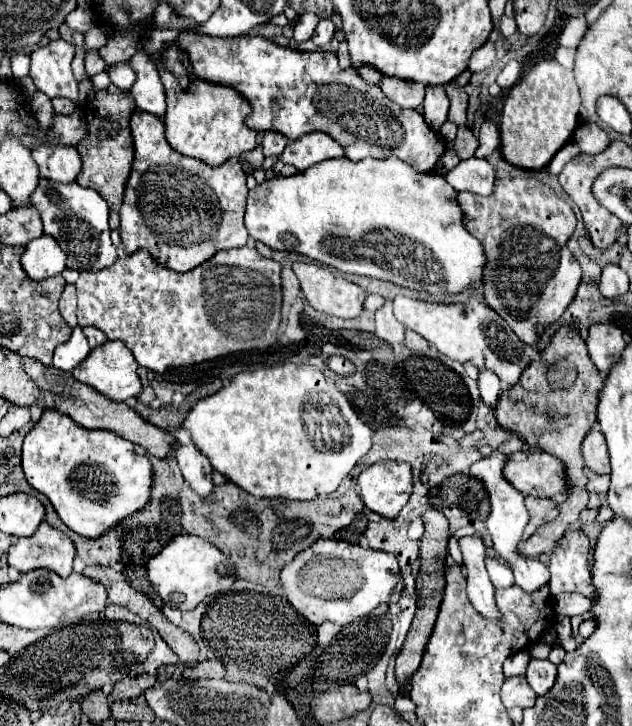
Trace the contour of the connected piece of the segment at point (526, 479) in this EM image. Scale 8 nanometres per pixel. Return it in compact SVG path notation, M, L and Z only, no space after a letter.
M539 450L515 452L503 470L505 478L523 494L549 496L567 492L567 478L563 476L563 462Z

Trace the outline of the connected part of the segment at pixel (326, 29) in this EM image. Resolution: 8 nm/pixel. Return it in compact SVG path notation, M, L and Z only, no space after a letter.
M321 18L311 40L313 40L317 46L325 46L325 44L333 38L333 34L335 34L335 24L331 22L331 18Z

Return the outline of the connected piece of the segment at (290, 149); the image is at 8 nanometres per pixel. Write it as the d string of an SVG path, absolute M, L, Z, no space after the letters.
M311 132L307 136L301 136L299 140L293 140L287 144L285 152L281 154L281 160L285 164L293 164L299 172L331 158L343 158L343 148L331 140L325 132Z

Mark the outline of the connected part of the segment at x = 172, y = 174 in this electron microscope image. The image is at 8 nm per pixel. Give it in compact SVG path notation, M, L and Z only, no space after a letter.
M135 110L131 116L131 134L135 142L135 158L131 176L125 186L125 200L121 206L121 240L127 254L133 254L139 248L151 250L151 254L175 272L189 272L199 264L213 258L219 250L241 248L245 246L249 234L243 226L245 214L245 172L237 158L229 158L225 164L211 168L201 160L181 156L165 140L163 122L143 110Z

